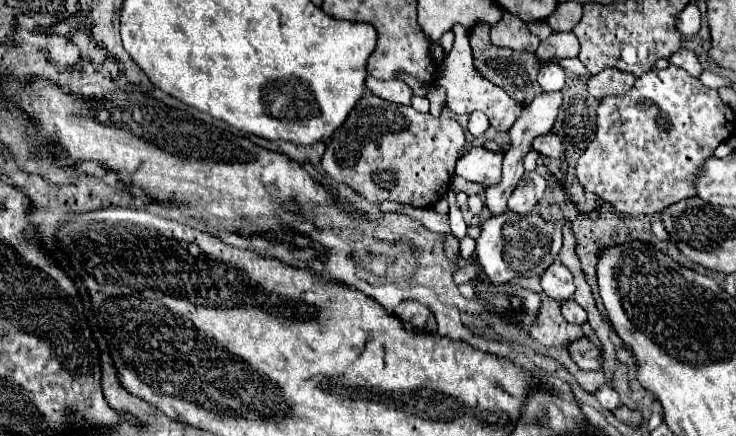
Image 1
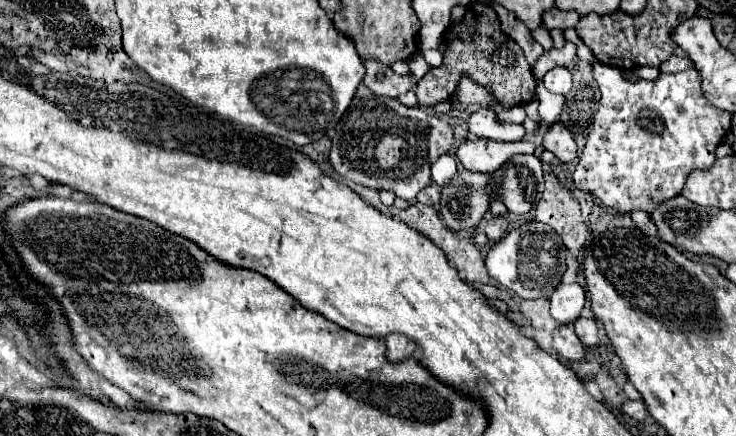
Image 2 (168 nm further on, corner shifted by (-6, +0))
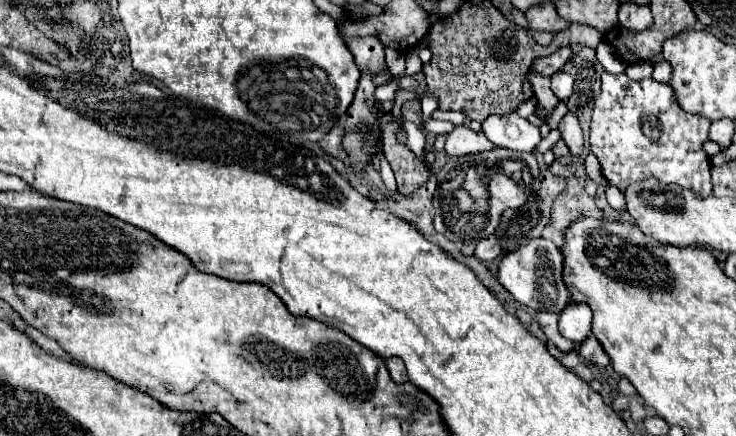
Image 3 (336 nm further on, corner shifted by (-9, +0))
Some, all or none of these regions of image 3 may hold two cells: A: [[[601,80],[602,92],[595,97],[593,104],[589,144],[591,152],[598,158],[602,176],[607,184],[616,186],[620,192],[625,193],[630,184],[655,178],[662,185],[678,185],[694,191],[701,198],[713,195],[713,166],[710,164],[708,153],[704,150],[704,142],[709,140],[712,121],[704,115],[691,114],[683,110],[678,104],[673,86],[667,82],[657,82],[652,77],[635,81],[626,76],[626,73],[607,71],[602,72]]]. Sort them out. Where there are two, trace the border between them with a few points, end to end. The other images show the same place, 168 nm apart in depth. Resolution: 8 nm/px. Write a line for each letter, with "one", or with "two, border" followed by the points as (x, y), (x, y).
A: one

